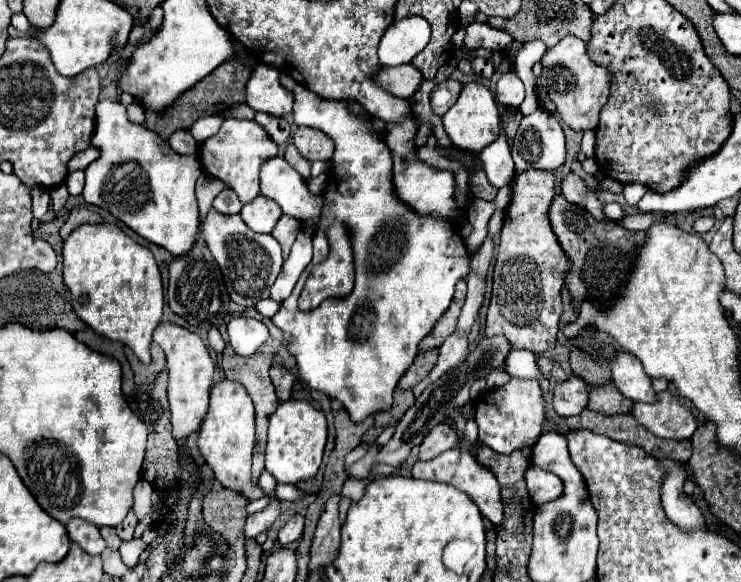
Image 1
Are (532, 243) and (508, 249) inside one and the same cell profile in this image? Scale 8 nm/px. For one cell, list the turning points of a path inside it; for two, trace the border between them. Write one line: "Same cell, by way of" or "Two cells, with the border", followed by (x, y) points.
Same cell, by way of (522, 249)

